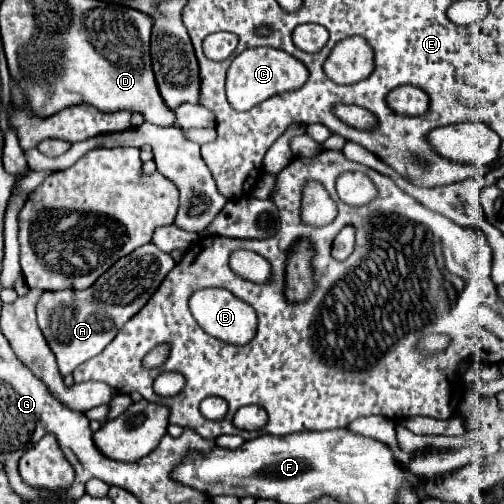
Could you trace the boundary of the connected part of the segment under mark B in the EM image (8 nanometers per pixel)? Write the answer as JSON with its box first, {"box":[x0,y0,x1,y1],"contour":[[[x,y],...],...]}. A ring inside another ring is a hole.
{"box":[190,288,256,344],"contour":[[[208,288],[198,290],[190,298],[190,310],[196,322],[214,338],[220,338],[224,342],[232,344],[246,344],[256,334],[256,312],[246,302],[238,300],[232,292],[224,288]]]}

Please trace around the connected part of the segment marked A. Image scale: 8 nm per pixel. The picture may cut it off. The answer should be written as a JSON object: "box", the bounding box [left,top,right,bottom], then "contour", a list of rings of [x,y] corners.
{"box":[36,244,176,376],"contour":[[[146,244],[120,258],[116,266],[112,266],[94,282],[94,286],[86,290],[44,292],[36,306],[38,326],[58,360],[60,374],[66,376],[82,362],[100,354],[112,342],[116,332],[150,300],[174,264],[176,262],[170,254],[164,254],[156,246]]]}

